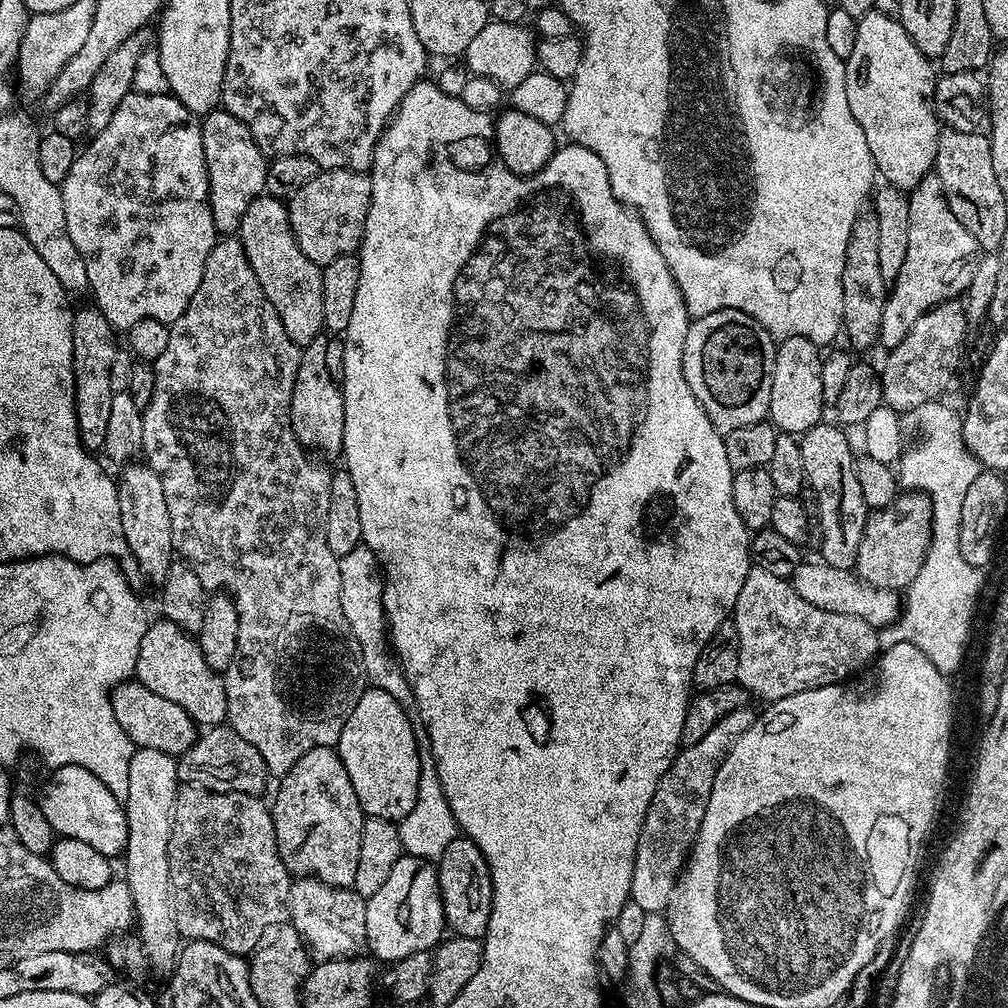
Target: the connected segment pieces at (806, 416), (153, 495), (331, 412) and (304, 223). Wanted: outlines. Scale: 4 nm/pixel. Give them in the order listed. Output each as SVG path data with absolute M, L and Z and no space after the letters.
M786 338L776 346L774 358L774 382L770 386L771 423L784 434L803 434L815 424L821 423L820 416L826 411L822 398L822 352L814 342L806 338Z
M129 463L121 472L124 473L118 476L118 506L122 514L122 534L128 543L128 552L150 579L163 582L174 562L170 510L166 510L166 490L162 490L158 474L154 474L147 463Z
M322 334L301 351L290 406L292 429L298 442L309 453L319 454L324 458L339 457L344 450L344 394L341 385L326 367L328 341L329 337Z
M330 168L310 178L310 182L286 202L288 221L302 254L321 266L334 262L334 258L353 255L364 241L371 201L371 175L351 172L348 168Z

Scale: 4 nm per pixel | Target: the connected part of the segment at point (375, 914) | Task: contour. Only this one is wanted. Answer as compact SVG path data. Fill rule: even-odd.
M402 854L382 887L367 897L366 948L377 961L395 962L410 958L410 954L432 952L441 943L446 925L436 869L437 865L431 860Z

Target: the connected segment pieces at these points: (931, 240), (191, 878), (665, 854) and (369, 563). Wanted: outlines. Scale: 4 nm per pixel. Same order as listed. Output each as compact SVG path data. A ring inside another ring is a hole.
M929 174L910 190L910 243L906 245L906 262L898 270L898 278L891 281L888 301L882 310L882 326L879 343L891 350L910 334L914 322L922 318L934 306L947 300L954 300L965 295L973 281L975 268L982 253L974 234L954 218L950 202L942 190L942 182L935 174Z
M185 784L178 790L174 802L174 818L172 819L168 857L170 858L170 886L172 887L172 905L176 911L176 925L185 941L205 940L214 946L222 946L222 950L232 952L235 956L244 956L255 952L256 947L269 932L279 928L288 920L288 899L290 898L290 886L293 877L278 854L272 809L267 803L263 804L262 801L263 799L260 796L238 794L237 792L215 792L214 790L199 788L193 784Z
M745 706L718 718L716 725L702 737L702 742L689 748L681 747L670 770L666 770L662 782L658 782L658 790L654 790L654 798L638 834L634 874L630 882L630 899L638 902L642 910L663 913L667 909L670 894L674 894L676 880L684 871L688 854L702 826L702 818L706 818L706 802L710 802L714 778L722 762L726 762L726 754L730 754L734 742L750 730L754 719L754 712L750 709Z
M363 542L350 554L340 557L340 577L342 578L342 614L362 646L362 662L366 666L368 683L378 690L386 690L402 706L406 715L415 717L418 709L410 682L400 668L400 662L390 651L388 616L384 613L384 577L376 555Z

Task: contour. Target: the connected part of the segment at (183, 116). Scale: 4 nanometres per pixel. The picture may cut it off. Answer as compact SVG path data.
M129 92L122 102L118 102L118 110L114 110L114 118L106 125L106 130L95 133L88 145L83 145L77 155L74 166L70 166L70 174L66 174L60 185L62 207L66 214L66 230L70 233L78 254L82 254L82 262L86 262L86 278L90 296L93 296L95 307L112 324L113 329L127 330L134 322L142 322L142 318L154 318L158 322L171 325L190 306L190 298L198 290L198 282L202 282L202 270L206 266L206 258L214 250L218 233L214 226L214 214L210 214L210 198L208 197L208 175L206 174L206 154L202 150L201 121L182 102L178 102L171 94L142 94Z

